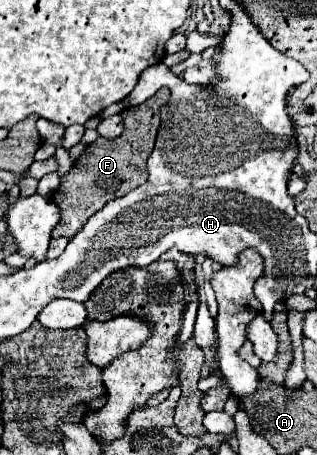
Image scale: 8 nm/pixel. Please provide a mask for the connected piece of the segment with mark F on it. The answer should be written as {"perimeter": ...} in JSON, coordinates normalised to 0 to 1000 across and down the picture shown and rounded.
{"perimeter":[[[505,193],[479,215],[467,215],[454,229],[435,229],[423,237],[385,242],[391,286],[366,303],[309,303],[303,312],[278,316],[265,338],[246,347],[246,356],[221,369],[215,382],[189,391],[183,418],[164,426],[170,448],[183,448],[196,466],[196,488],[164,505],[164,523],[189,519],[240,519],[271,484],[328,457],[360,435],[391,431],[397,422],[435,413],[448,400],[461,400],[461,352],[473,334],[486,330],[486,308],[505,281],[505,237],[530,224],[536,202],[524,193]]]}

